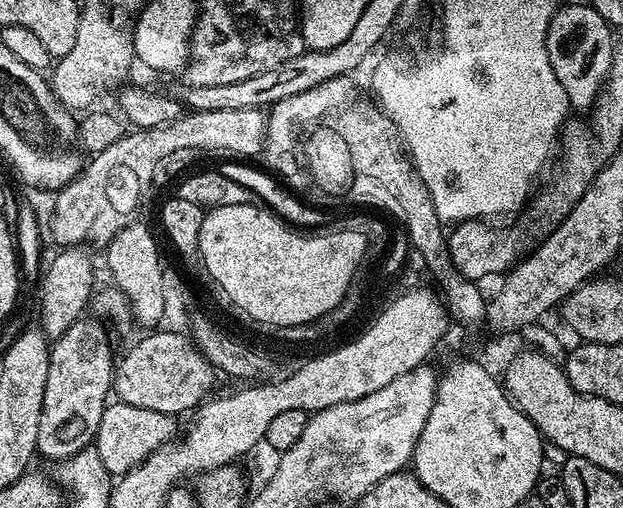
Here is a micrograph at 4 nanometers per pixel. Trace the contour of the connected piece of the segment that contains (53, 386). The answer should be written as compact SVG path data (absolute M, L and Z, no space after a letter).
M81 320L66 328L62 337L55 339L50 346L36 449L40 458L53 458L56 464L65 458L73 458L95 443L98 424L102 424L102 412L109 406L114 390L112 346L108 343L107 332L100 327L103 325L91 321Z

